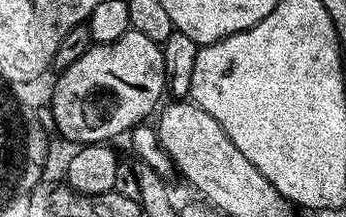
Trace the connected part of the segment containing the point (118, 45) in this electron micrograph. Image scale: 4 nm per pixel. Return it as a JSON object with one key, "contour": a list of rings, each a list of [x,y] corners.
{"contour":[[[133,29],[127,30],[121,40],[92,45],[85,56],[77,60],[77,64],[69,64],[69,68],[58,77],[49,101],[55,121],[54,129],[60,139],[80,144],[103,144],[111,140],[107,138],[115,138],[118,134],[126,135],[135,126],[150,119],[147,117],[151,113],[151,117],[156,113],[157,107],[164,101],[162,98],[165,98],[167,89],[162,45],[149,40],[149,36],[141,36],[141,32]]]}

